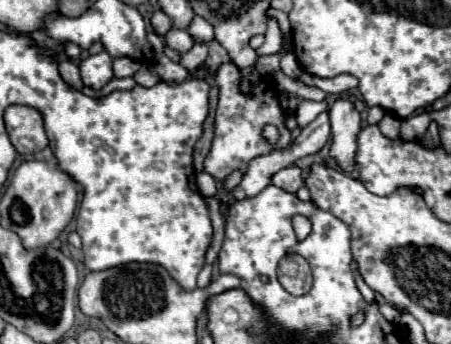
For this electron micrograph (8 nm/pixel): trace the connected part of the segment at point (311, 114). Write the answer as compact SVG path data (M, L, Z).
M303 99L301 103L299 103L299 107L297 107L297 111L295 111L295 119L297 119L297 125L299 127L305 127L305 125L309 125L319 113L323 113L327 109L327 103L323 101L323 103L317 103L317 101L307 101L307 99Z

